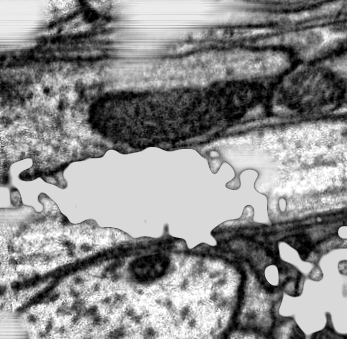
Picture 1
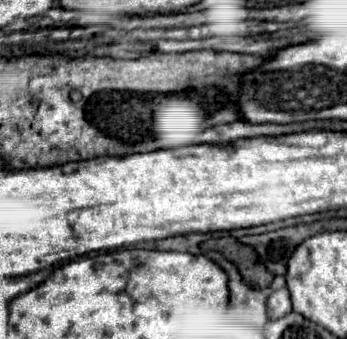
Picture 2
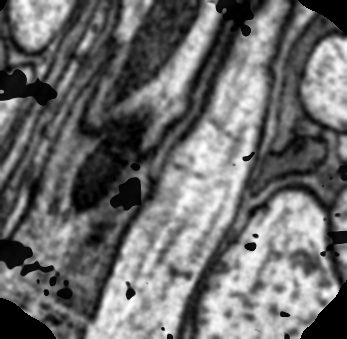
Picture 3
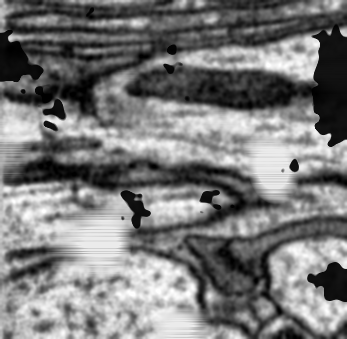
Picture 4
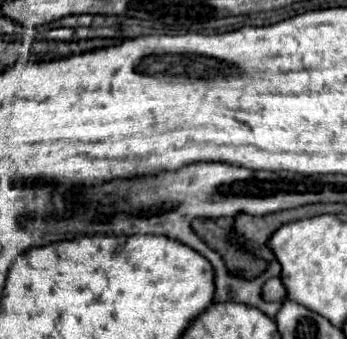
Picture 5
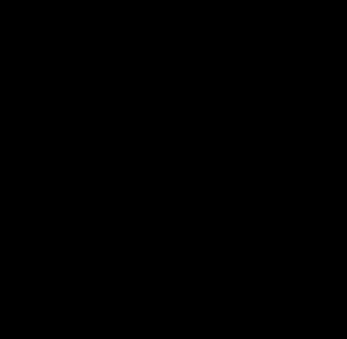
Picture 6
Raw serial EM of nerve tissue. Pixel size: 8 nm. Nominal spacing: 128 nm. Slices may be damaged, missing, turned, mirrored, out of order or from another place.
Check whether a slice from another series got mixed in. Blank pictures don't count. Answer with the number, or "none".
none

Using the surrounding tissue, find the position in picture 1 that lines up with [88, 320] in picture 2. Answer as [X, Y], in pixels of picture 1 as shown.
[97, 327]

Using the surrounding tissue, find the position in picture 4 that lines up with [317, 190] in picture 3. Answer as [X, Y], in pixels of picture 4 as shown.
[221, 302]

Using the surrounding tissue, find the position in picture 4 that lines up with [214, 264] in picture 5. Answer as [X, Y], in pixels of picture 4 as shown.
[195, 284]

